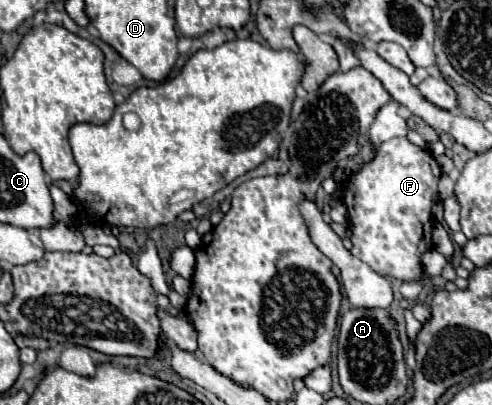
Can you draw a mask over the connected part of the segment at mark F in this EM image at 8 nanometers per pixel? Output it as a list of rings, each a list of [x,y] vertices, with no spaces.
[[[392,138],[374,150],[378,156],[348,180],[343,192],[343,203],[348,208],[348,218],[352,224],[352,254],[356,258],[364,258],[364,262],[382,276],[420,280],[420,258],[428,248],[432,248],[432,204],[438,200],[440,166],[428,150],[414,146],[408,138]]]

